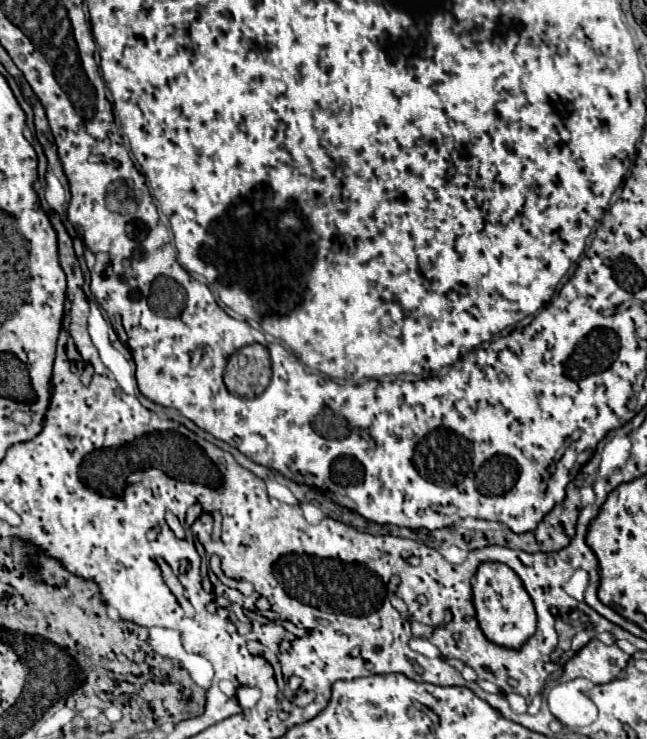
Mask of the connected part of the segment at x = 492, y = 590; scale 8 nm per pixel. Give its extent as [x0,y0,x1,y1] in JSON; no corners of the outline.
[472,561,536,649]

